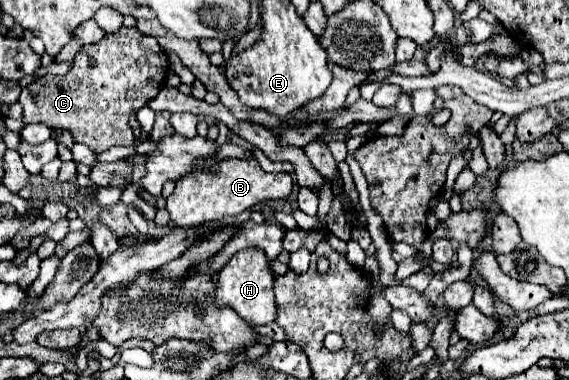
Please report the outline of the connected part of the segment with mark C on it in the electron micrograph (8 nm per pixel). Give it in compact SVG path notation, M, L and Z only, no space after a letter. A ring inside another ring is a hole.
M121 27L117 33L105 35L95 45L83 45L83 49L75 55L67 75L45 75L41 79L35 79L21 91L19 103L23 105L25 123L45 123L47 127L67 129L77 143L85 143L95 153L107 151L115 145L129 147L135 141L129 117L137 113L143 105L147 105L147 99L155 99L155 95L161 91L161 85L165 83L167 71L167 53L159 47L155 37L143 35L137 27Z

